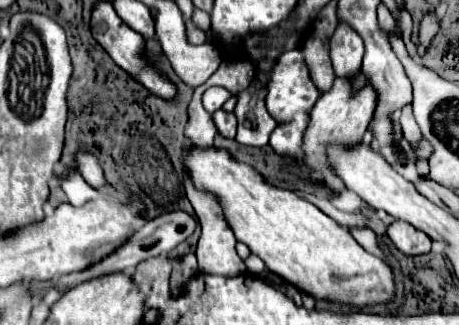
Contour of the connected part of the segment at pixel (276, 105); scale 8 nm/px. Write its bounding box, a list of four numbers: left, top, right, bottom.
[267,49,319,123]

